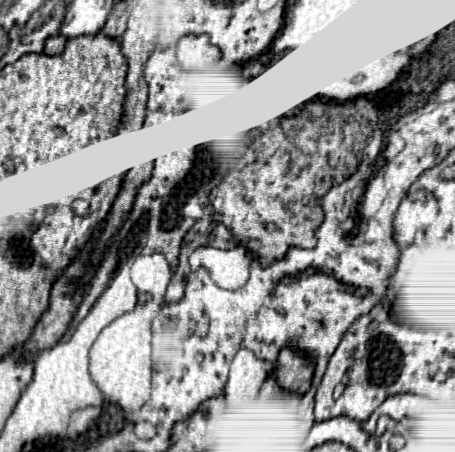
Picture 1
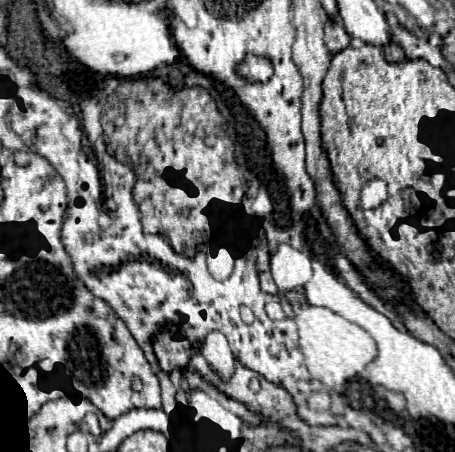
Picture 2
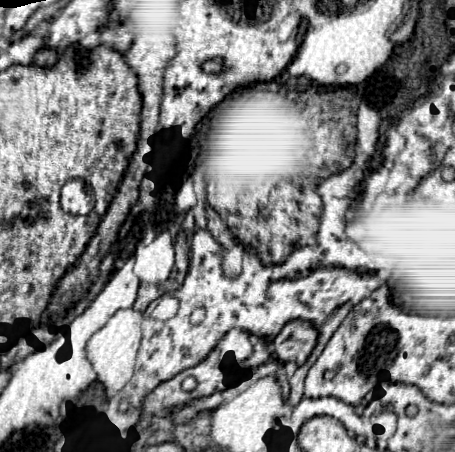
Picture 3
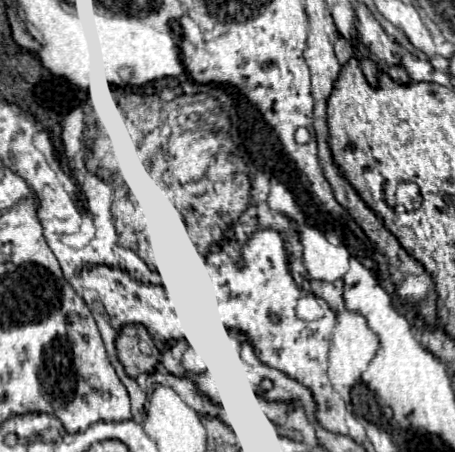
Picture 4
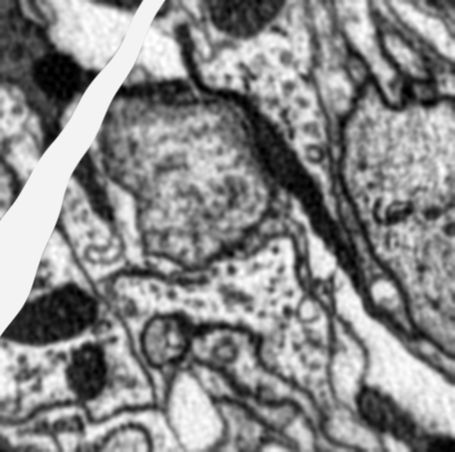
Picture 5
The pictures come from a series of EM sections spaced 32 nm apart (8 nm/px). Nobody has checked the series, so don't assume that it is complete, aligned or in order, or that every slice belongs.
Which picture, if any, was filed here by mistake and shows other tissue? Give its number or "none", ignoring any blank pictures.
none

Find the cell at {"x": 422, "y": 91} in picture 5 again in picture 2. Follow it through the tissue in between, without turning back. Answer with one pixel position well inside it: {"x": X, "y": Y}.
{"x": 393, "y": 53}

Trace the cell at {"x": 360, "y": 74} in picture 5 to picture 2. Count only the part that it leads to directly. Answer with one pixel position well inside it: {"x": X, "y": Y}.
{"x": 337, "y": 40}

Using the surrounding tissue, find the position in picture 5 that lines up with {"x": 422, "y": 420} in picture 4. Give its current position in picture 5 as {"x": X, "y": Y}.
{"x": 444, "y": 427}

